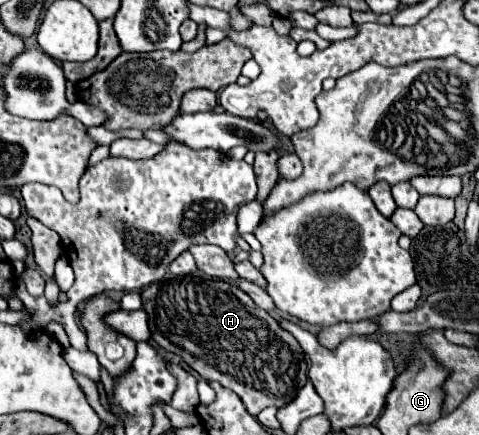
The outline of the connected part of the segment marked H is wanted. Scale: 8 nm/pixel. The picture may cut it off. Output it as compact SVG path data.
M183 275L175 279L163 279L143 289L141 293L143 309L149 315L149 331L151 339L163 347L179 355L185 363L189 363L203 379L217 381L223 387L235 391L245 403L251 415L257 415L261 409L273 405L281 407L297 393L297 377L299 389L307 383L307 367L305 355L299 347L297 339L285 331L269 313L259 309L247 293L243 293L235 283L199 275Z

